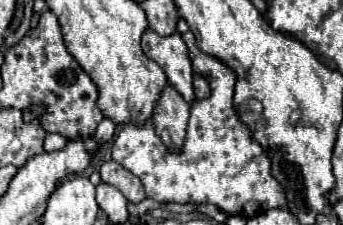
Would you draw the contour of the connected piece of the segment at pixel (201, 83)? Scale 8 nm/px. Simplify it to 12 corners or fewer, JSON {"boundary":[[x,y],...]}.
{"boundary":[[194,76],[194,90],[198,100],[210,94],[208,80]]}

